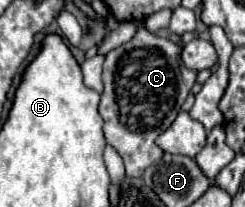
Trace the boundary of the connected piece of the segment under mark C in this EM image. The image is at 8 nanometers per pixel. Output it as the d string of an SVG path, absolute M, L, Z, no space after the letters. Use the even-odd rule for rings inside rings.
M140 27L132 41L112 49L106 55L102 77L104 77L104 93L100 99L100 115L104 119L104 137L122 155L126 175L140 177L148 165L152 165L162 157L164 151L154 141L176 119L184 99L188 97L192 85L196 83L196 71L190 71L180 63L180 47L174 41L158 37Z

